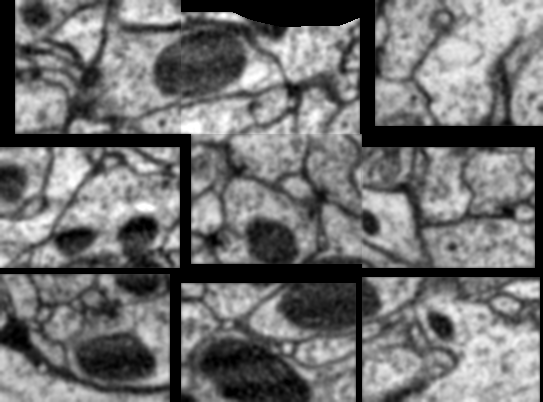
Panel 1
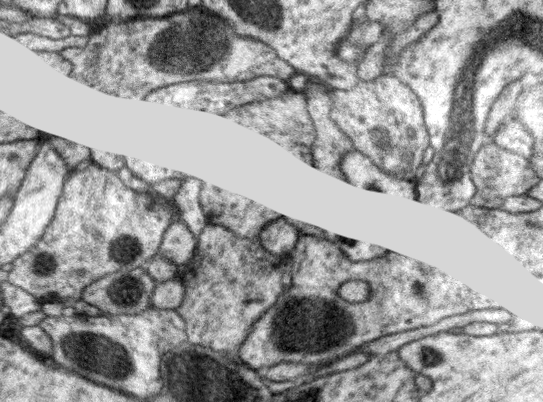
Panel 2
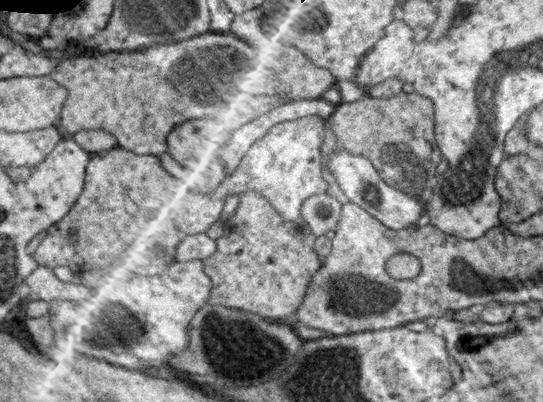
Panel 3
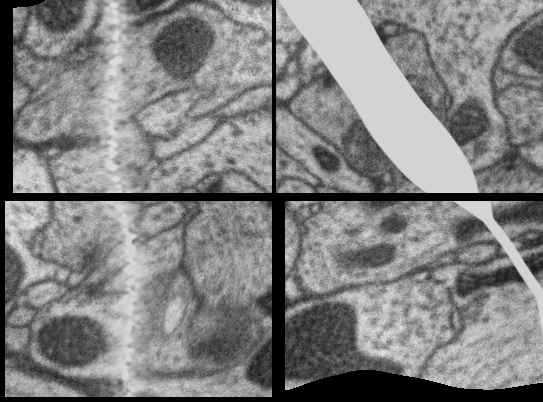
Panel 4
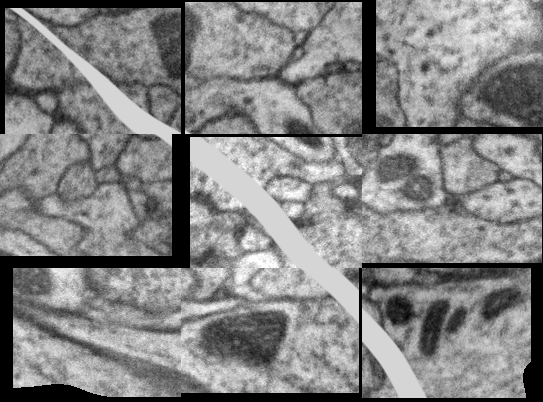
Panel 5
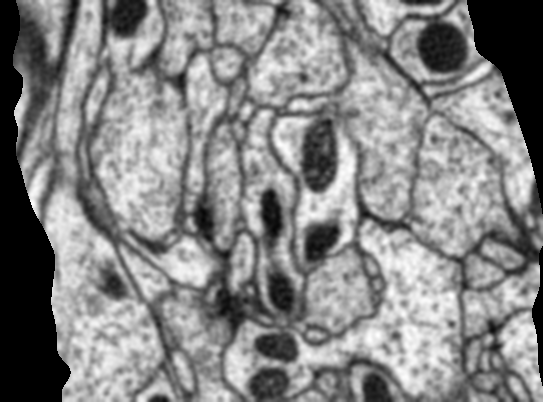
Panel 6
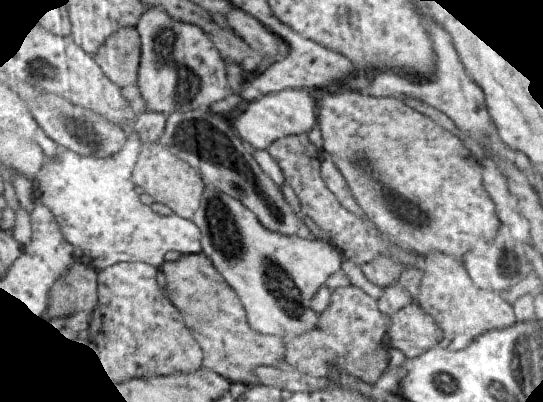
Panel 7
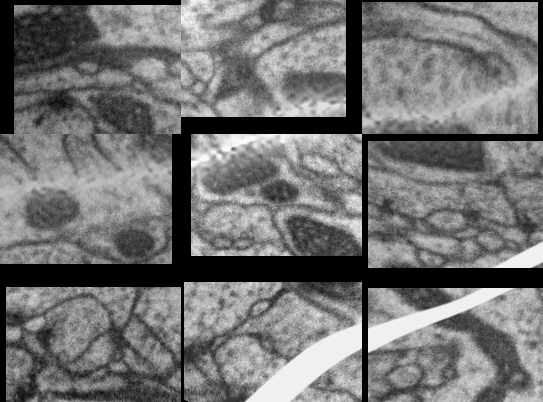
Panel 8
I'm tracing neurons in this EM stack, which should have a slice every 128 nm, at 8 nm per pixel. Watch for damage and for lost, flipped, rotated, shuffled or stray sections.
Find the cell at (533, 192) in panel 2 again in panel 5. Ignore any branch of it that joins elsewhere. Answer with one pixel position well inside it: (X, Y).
(517, 155)

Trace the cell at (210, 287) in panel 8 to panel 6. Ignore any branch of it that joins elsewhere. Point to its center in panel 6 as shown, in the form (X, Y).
(415, 332)

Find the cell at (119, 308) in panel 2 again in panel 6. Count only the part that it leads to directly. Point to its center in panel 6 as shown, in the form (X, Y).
(226, 62)

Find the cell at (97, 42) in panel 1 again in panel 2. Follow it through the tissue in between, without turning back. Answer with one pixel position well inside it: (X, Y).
(88, 0)

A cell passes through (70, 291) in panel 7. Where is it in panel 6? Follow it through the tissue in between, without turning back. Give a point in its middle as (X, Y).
(480, 274)

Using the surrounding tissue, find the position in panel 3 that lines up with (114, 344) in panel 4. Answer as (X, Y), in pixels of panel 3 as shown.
(131, 325)

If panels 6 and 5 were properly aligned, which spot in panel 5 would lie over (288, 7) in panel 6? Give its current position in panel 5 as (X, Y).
(51, 115)

